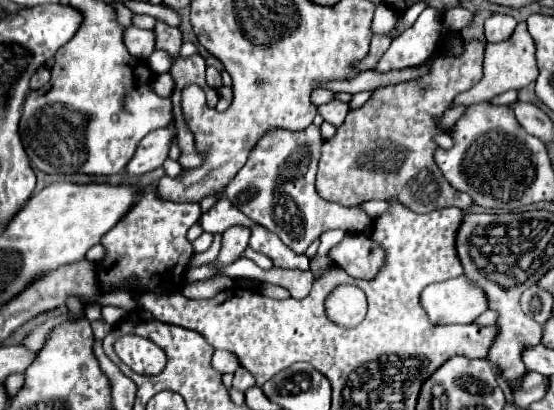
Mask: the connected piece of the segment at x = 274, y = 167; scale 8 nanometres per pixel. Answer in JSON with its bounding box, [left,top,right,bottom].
[227,125,369,253]

